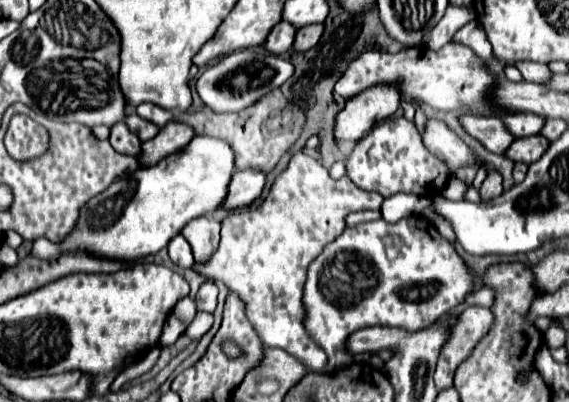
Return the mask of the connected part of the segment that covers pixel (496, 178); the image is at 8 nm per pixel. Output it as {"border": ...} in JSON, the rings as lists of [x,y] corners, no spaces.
{"border":[[[490,171],[488,175],[490,177],[486,177],[482,187],[480,187],[480,199],[484,199],[484,201],[490,201],[504,191],[502,189],[502,177],[498,175],[498,171]]]}

